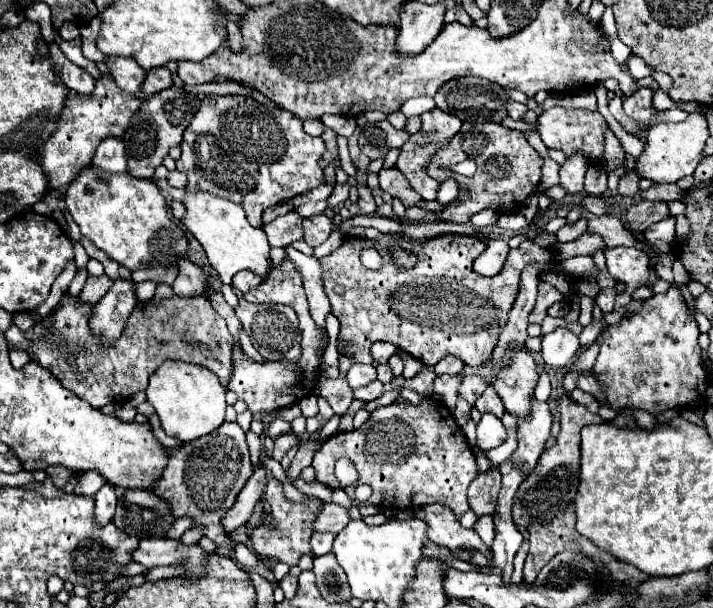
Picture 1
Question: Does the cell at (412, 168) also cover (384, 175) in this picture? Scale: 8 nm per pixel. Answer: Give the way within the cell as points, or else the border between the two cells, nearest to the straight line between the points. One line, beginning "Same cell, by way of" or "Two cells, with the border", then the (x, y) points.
Two cells, with the border (396, 167), (405, 174), (410, 187), (413, 187), (414, 191), (417, 191), (418, 195), (421, 195), (422, 199), (426, 201)

